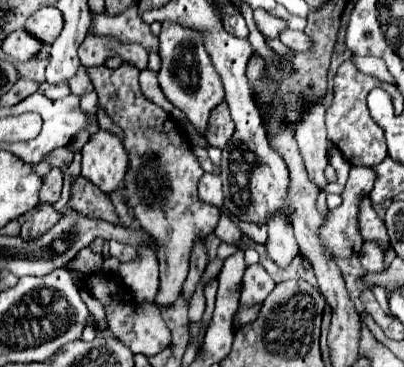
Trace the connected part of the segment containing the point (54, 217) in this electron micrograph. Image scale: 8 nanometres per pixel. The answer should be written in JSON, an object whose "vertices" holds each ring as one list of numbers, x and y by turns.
{"vertices":[[40,203,36,205,30,213,24,215,24,223,22,223,22,231,20,235,24,239,32,239,38,237,42,233,46,233,50,227,54,227,54,223,62,217,64,213,54,209,52,203]]}

